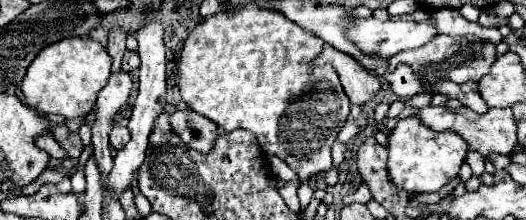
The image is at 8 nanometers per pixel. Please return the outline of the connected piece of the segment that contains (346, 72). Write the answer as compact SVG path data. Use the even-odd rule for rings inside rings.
M325 45L321 55L311 61L313 67L323 67L323 65L333 65L337 71L341 85L353 105L367 105L373 101L375 93L379 91L381 83L379 79L369 73L359 61L355 61L351 55L337 51L331 45Z

